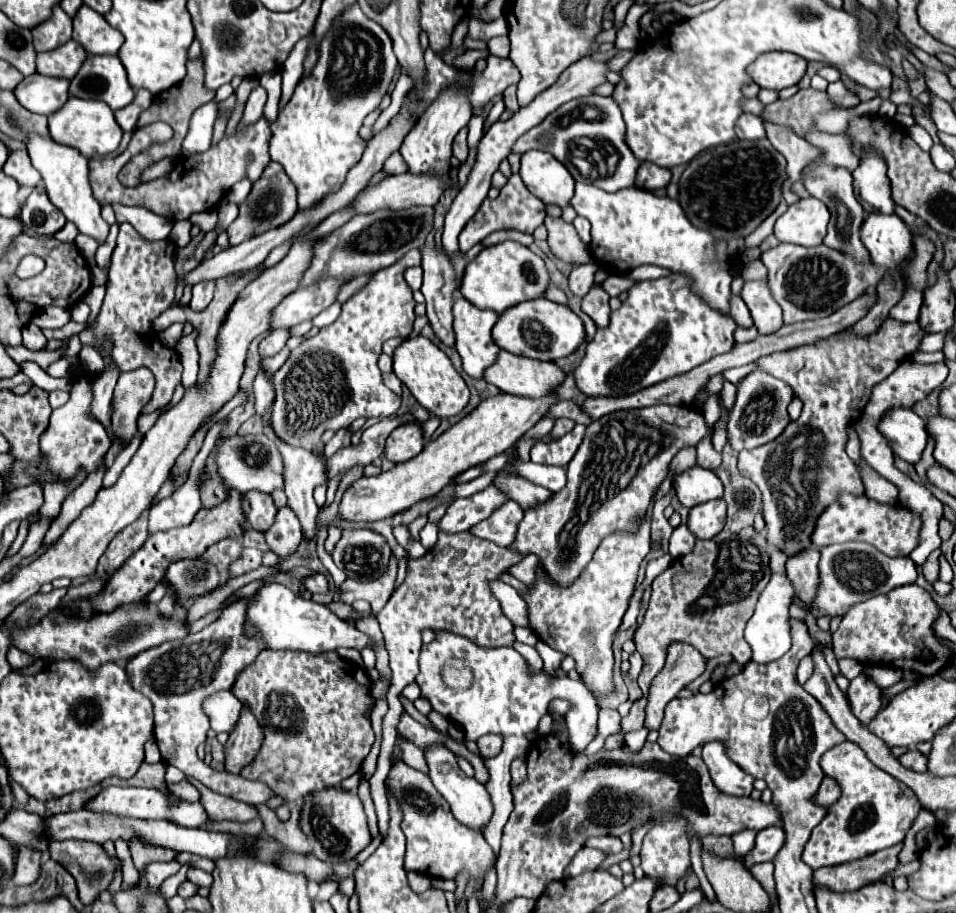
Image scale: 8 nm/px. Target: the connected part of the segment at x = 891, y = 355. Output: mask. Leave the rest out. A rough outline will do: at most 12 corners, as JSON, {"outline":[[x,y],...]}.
{"outline":[[886,318],[754,362],[804,402],[738,470],[766,542],[814,548],[820,514],[864,494],[848,426],[926,332]]}

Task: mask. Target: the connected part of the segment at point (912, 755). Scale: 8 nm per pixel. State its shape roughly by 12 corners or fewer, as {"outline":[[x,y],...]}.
{"outline":[[916,748],[902,754],[900,764],[914,772],[926,772],[926,756]]}

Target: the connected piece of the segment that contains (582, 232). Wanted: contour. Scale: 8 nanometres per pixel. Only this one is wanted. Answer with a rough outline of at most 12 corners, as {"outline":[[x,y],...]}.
{"outline":[[576,216],[574,228],[582,242],[590,242],[590,222]]}

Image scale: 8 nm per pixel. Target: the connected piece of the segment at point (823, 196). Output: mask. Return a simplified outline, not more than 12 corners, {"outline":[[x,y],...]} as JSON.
{"outline":[[822,164],[804,186],[832,214],[824,244],[868,260],[866,212],[846,168]]}

